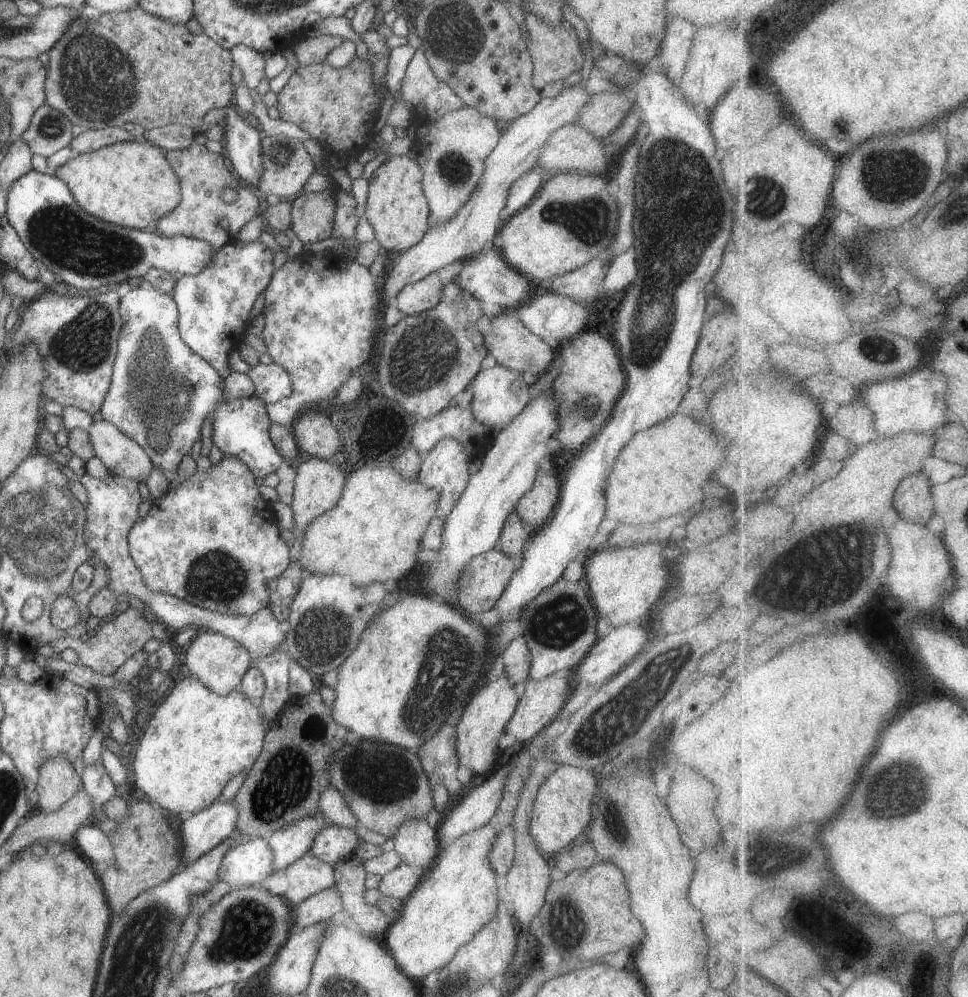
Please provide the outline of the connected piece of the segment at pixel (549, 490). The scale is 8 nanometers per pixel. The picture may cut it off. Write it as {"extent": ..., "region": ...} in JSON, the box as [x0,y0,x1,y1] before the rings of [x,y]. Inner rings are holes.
{"extent":[515,470,560,530],"region":[[[545,470],[538,471],[532,490],[522,496],[515,512],[523,524],[529,524],[534,530],[542,528],[554,516],[556,505],[560,502],[558,480]]]}

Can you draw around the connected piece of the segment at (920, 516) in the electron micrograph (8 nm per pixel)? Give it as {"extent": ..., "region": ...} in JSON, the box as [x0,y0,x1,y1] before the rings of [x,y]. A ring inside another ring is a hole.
{"extent":[896,472,936,524],"region":[[[924,472],[906,478],[896,494],[896,508],[900,514],[920,524],[928,524],[936,514],[932,486],[932,480]]]}

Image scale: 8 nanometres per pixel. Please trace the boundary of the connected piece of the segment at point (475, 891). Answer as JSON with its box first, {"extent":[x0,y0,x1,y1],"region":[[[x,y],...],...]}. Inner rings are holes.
{"extent":[381,824,503,980],"region":[[[486,824],[482,828],[463,834],[441,849],[432,868],[426,874],[422,874],[421,880],[410,898],[402,902],[400,918],[392,923],[381,937],[384,947],[391,953],[398,968],[410,980],[420,980],[433,970],[446,966],[454,958],[456,950],[474,938],[477,932],[497,916],[498,899],[503,893],[498,889],[497,874],[492,870],[490,856],[488,856],[496,842],[496,836],[498,836],[498,832],[494,830],[494,827]]]}

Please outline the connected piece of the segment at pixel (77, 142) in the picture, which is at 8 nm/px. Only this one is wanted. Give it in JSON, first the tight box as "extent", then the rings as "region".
{"extent":[69,127,136,154],"region":[[[108,127],[96,130],[83,130],[78,136],[72,139],[69,146],[73,154],[86,154],[94,152],[99,148],[110,146],[118,142],[132,142],[136,136],[126,131],[124,127]]]}

